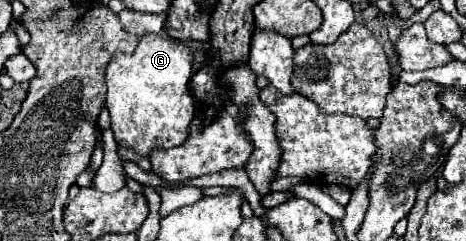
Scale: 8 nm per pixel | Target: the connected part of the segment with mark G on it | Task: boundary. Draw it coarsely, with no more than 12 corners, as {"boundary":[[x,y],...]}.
{"boundary":[[140,37],[106,69],[116,143],[182,145],[196,111],[190,49]]}

